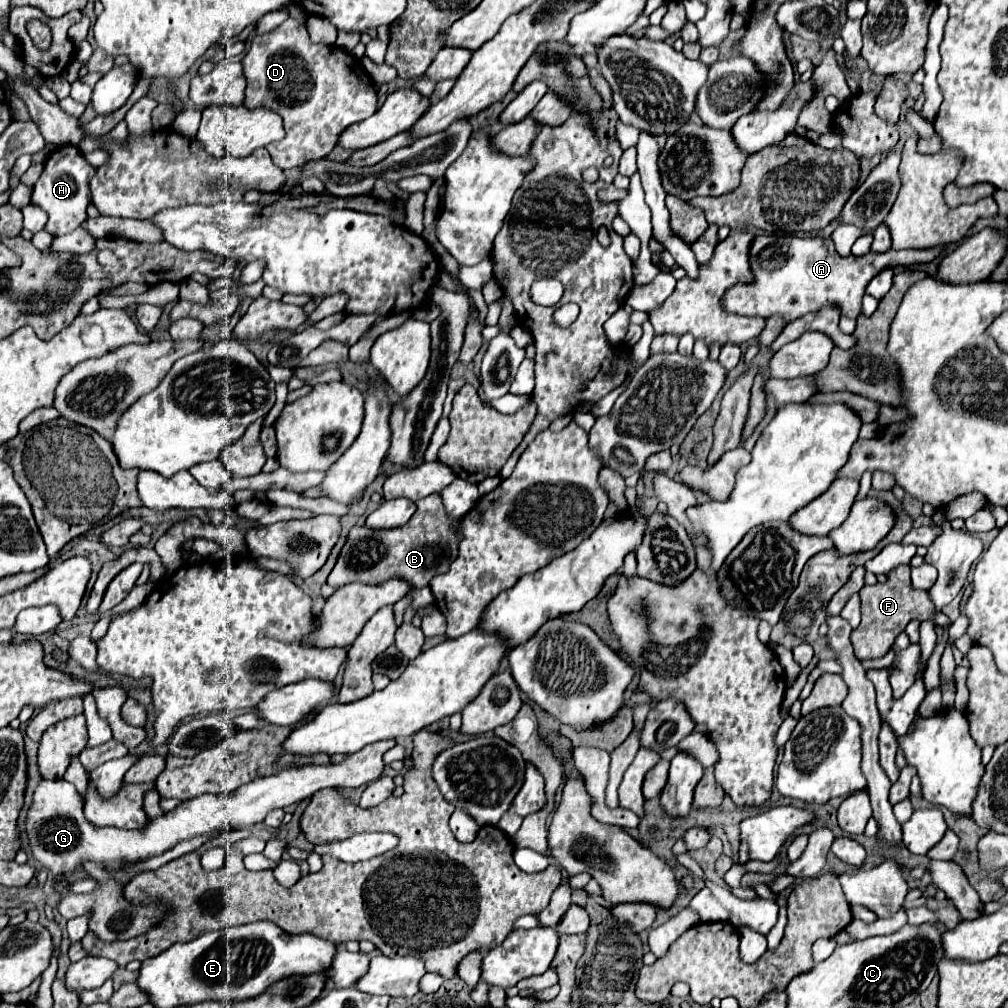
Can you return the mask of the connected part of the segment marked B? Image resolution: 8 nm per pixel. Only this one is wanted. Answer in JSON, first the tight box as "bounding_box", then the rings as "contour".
{"bounding_box":[327,494,459,588],"contour":[[[431,494],[417,500],[417,512],[401,528],[369,530],[367,526],[353,526],[327,584],[339,588],[349,582],[381,584],[391,578],[403,578],[415,588],[425,588],[433,576],[449,570],[459,550],[459,538],[459,520],[445,514],[439,494]]]}

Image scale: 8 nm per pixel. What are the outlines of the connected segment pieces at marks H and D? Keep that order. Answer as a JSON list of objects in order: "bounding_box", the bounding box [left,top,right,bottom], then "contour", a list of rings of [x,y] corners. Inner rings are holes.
[{"bounding_box":[31,146,95,236],"contour":[[[59,146],[49,154],[49,158],[45,160],[43,174],[35,182],[33,196],[31,196],[31,202],[41,206],[49,214],[49,222],[45,226],[49,234],[53,236],[67,234],[87,220],[85,210],[91,204],[89,180],[93,174],[95,174],[95,168],[85,162],[83,154],[75,146]]]},{"bounding_box":[241,18,377,170],"contour":[[[287,18],[273,32],[255,36],[241,66],[247,78],[243,104],[247,108],[271,108],[283,118],[285,138],[267,146],[281,170],[301,168],[311,160],[327,158],[345,128],[377,110],[377,94],[359,60],[339,46],[311,42],[305,20]]]}]

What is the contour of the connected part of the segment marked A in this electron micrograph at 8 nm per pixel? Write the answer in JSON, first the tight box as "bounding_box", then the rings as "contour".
{"bounding_box":[723,236,947,322],"contour":[[[757,236],[749,258],[751,258],[751,270],[755,276],[753,284],[739,284],[727,290],[725,298],[723,298],[723,306],[725,310],[733,312],[733,314],[741,314],[741,316],[763,316],[769,318],[773,314],[781,314],[785,316],[789,322],[795,318],[801,318],[809,312],[817,312],[823,306],[829,304],[837,304],[841,306],[841,312],[847,318],[857,318],[861,312],[861,296],[865,294],[867,284],[871,282],[871,278],[875,278],[881,270],[891,268],[891,266],[911,266],[911,264],[925,264],[935,260],[943,250],[947,248],[947,244],[939,244],[935,248],[927,248],[927,250],[887,250],[883,254],[875,254],[875,252],[867,252],[859,258],[855,256],[839,256],[833,240],[831,238],[789,238],[789,236]]]}

